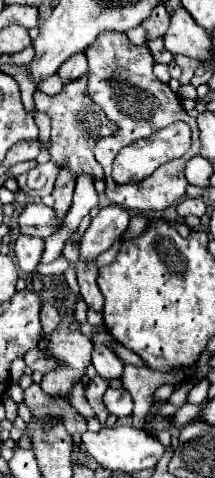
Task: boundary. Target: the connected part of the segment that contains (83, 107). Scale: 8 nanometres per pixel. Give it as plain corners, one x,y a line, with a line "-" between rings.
86,76
82,80
74,80
62,88
58,96
46,96
44,92
34,92
34,106
38,112
44,112
52,120
52,136
50,136
50,160
68,168
74,178
82,174
90,174
92,180
102,180
102,170
90,170
90,160
94,158
94,146
100,138
114,134
114,124
106,118
106,114
94,104
86,92

